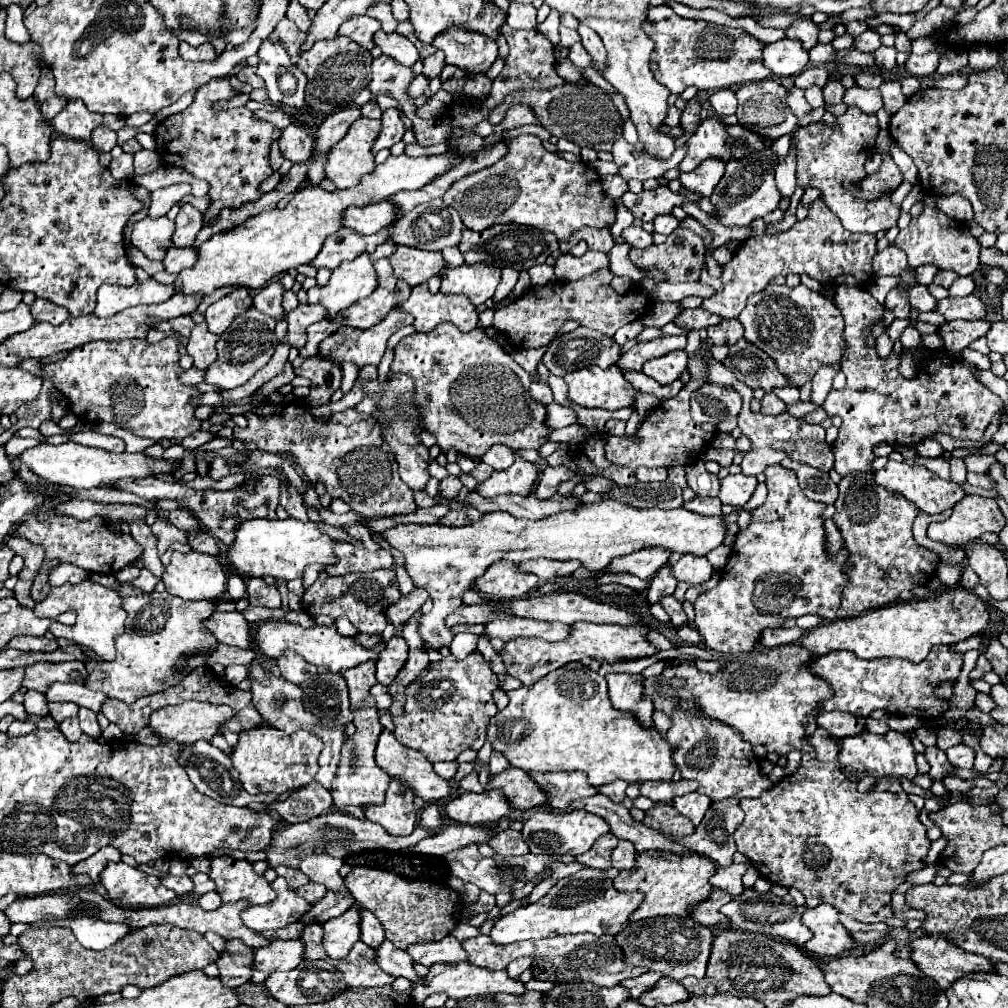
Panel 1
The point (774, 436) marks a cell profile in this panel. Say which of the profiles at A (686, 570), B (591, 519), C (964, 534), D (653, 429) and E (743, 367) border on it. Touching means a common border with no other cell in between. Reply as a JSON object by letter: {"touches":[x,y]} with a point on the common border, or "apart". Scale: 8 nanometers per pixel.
{"A":"apart","B":"apart","C":"apart","D":{"touches":[708,370]},"E":{"touches":[736,376]}}

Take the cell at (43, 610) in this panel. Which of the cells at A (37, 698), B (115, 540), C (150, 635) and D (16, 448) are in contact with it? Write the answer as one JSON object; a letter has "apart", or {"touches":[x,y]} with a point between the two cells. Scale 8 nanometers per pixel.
{"A":"apart","B":{"touches":[46,596]},"C":{"touches":[119,635]},"D":"apart"}

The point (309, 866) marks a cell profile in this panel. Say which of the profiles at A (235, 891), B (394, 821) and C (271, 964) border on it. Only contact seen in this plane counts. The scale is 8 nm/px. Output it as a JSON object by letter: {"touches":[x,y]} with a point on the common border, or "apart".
{"A":"apart","B":"apart","C":"apart"}

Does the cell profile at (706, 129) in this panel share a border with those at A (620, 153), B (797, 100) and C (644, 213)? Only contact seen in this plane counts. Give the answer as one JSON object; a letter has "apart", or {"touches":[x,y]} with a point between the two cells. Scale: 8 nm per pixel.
{"A":{"touches":[684,156]},"B":"apart","C":"apart"}

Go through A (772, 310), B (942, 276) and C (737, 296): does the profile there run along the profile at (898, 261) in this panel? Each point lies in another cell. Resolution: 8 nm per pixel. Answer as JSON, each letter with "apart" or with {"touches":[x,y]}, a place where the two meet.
{"A":"apart","B":"apart","C":{"touches":[871,264]}}

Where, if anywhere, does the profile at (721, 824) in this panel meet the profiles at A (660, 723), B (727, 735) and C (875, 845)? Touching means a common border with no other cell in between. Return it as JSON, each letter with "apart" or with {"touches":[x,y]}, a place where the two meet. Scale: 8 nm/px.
{"A":"apart","B":{"touches":[726,798]},"C":{"touches":[739,825]}}

